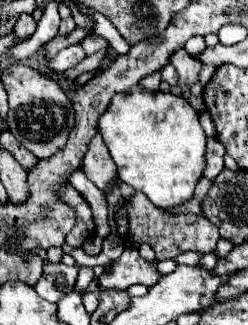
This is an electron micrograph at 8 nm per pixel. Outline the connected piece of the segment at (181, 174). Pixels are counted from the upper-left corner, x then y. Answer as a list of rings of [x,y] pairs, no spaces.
[[[135,86],[129,92],[113,96],[107,112],[99,118],[97,130],[103,134],[103,140],[117,164],[117,176],[131,184],[135,190],[141,190],[159,210],[167,212],[193,198],[195,186],[203,178],[207,164],[207,136],[201,128],[199,112],[189,104],[189,100],[183,96],[173,96],[171,92],[147,92]]]

